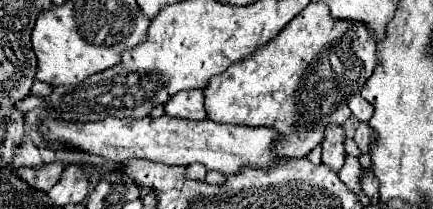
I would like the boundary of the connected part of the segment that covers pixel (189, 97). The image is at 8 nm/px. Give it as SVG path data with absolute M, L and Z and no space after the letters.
M185 90L171 98L165 104L165 114L173 118L187 118L187 120L205 120L205 106L203 106L203 90Z

